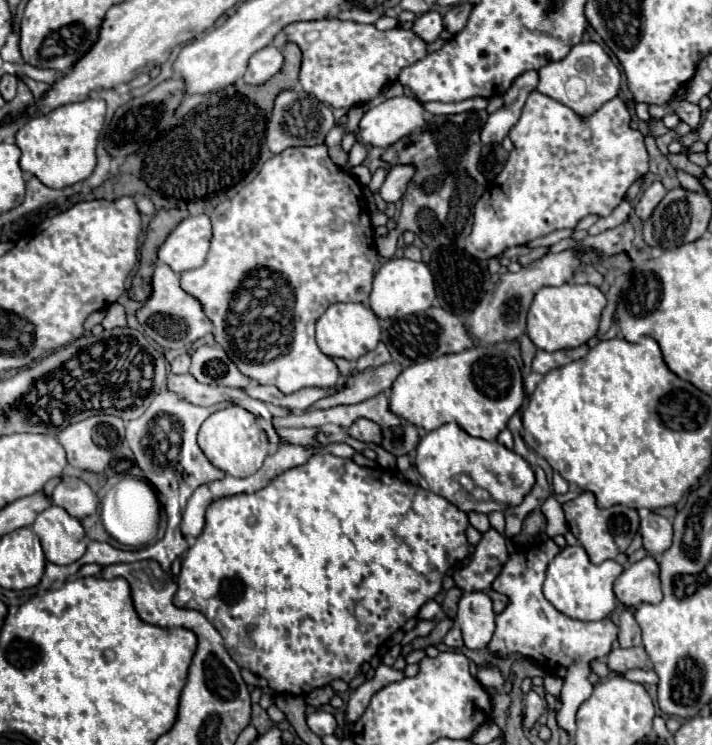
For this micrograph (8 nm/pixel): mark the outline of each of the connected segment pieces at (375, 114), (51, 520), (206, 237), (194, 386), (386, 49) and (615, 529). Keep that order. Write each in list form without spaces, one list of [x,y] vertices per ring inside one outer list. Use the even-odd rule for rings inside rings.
[[[397,96],[369,108],[359,120],[359,138],[367,146],[387,148],[423,126],[423,106],[415,98]]]
[[[51,506],[37,516],[33,532],[39,536],[45,558],[53,564],[73,564],[85,554],[89,538],[81,522],[63,508]]]
[[[207,214],[189,216],[169,234],[159,248],[159,260],[169,264],[177,274],[199,268],[205,262],[211,242],[211,220]]]
[[[171,374],[167,378],[167,388],[177,392],[181,398],[189,400],[191,404],[211,406],[211,404],[219,404],[219,402],[231,402],[231,404],[243,406],[245,410],[249,410],[255,416],[265,416],[267,420],[271,418],[269,406],[265,402],[253,400],[253,398],[245,396],[243,390],[237,390],[237,388],[223,388],[223,386],[201,384],[191,374],[181,374],[181,376]]]
[[[337,18],[293,22],[275,36],[275,44],[281,48],[289,40],[303,52],[299,73],[303,90],[317,96],[319,102],[325,102],[331,108],[347,110],[379,96],[383,86],[397,80],[403,68],[427,56],[427,42],[413,30],[393,28],[381,32],[373,24]]]
[[[581,492],[575,500],[563,504],[565,518],[569,524],[571,534],[583,544],[583,548],[589,552],[589,558],[593,564],[601,564],[605,560],[613,560],[617,554],[625,552],[639,528],[639,516],[637,510],[627,506],[613,506],[613,508],[599,508],[597,500],[591,492]]]

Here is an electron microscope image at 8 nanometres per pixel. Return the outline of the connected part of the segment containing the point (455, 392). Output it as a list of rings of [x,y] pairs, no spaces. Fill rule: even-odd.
[[[473,346],[459,354],[445,354],[405,368],[393,382],[391,408],[423,430],[435,430],[447,422],[459,424],[469,436],[495,440],[509,418],[521,408],[525,390],[517,360],[489,346]]]

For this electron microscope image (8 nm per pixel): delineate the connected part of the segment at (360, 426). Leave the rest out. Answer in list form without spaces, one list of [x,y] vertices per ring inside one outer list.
[[[359,418],[355,420],[349,428],[347,428],[347,434],[355,440],[361,440],[361,442],[375,442],[377,444],[377,436],[381,436],[381,428],[373,422],[373,420],[367,420],[367,418]]]

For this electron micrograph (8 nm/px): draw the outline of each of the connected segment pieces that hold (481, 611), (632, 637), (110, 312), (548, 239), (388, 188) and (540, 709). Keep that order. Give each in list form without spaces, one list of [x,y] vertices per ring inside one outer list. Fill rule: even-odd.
[[[465,592],[459,602],[455,620],[463,632],[467,648],[485,648],[495,630],[495,612],[491,598],[485,592]]]
[[[623,610],[619,616],[619,646],[631,648],[641,644],[641,628],[635,622],[633,614],[629,610]]]
[[[119,302],[111,304],[111,306],[107,308],[107,314],[105,314],[105,318],[103,318],[101,326],[103,326],[105,330],[127,326],[127,320],[125,320],[125,308],[123,308]]]
[[[557,230],[557,232],[553,232],[553,234],[545,236],[545,238],[533,240],[529,246],[531,246],[531,248],[537,248],[537,246],[551,246],[551,244],[557,244],[557,242],[563,240],[563,238],[569,238],[571,234],[573,234],[573,230]]]
[[[393,166],[389,170],[389,174],[387,174],[381,190],[379,190],[381,198],[385,202],[393,202],[393,204],[399,202],[411,178],[413,178],[413,168],[409,168],[409,166]]]
[[[529,690],[529,694],[525,696],[525,720],[523,720],[523,724],[525,724],[527,728],[531,728],[533,722],[535,722],[543,712],[545,712],[545,700],[543,700],[539,694],[535,694],[533,690]]]

